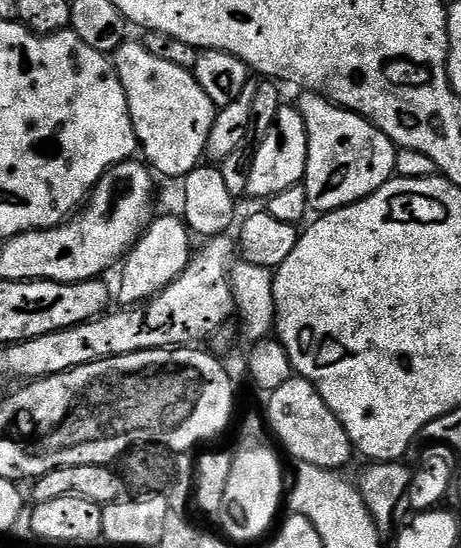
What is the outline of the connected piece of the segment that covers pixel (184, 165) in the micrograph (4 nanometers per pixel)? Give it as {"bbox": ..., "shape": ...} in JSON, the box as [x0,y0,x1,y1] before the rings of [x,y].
{"bbox":[112,39,218,177],"shape":[[[141,39],[123,40],[122,45],[112,53],[112,59],[116,74],[120,78],[120,86],[124,86],[124,98],[128,98],[132,126],[136,130],[141,155],[146,155],[145,163],[159,177],[160,175],[186,177],[190,171],[203,163],[206,155],[208,134],[212,134],[212,122],[218,116],[218,109],[215,108],[212,98],[204,94],[204,89],[200,87],[200,82],[196,82],[191,69],[176,66],[165,58],[158,58],[156,54],[152,54],[152,50],[142,45]]]}

